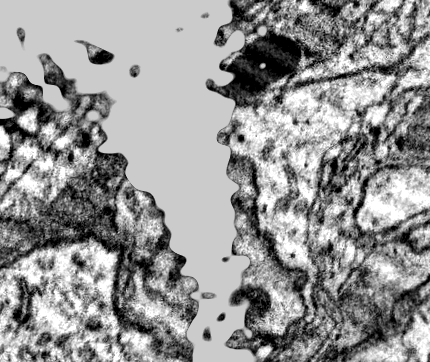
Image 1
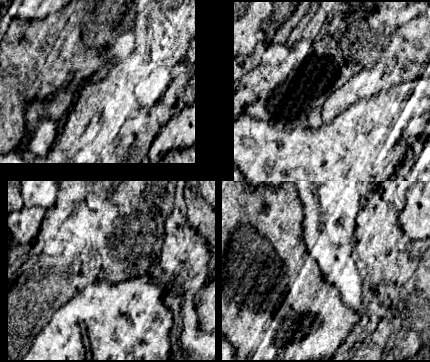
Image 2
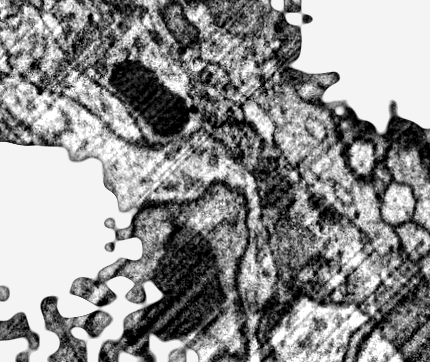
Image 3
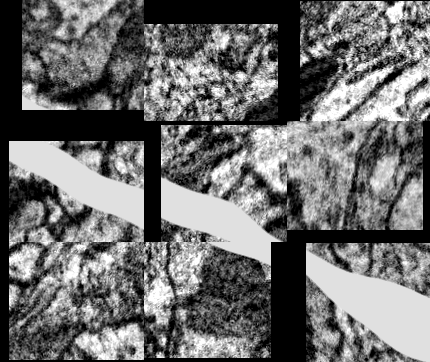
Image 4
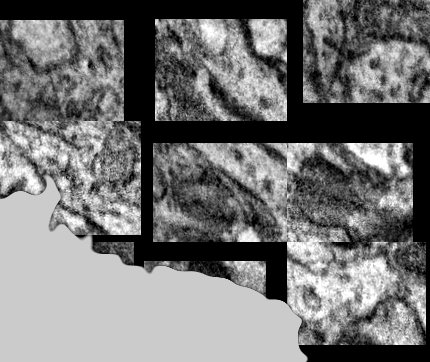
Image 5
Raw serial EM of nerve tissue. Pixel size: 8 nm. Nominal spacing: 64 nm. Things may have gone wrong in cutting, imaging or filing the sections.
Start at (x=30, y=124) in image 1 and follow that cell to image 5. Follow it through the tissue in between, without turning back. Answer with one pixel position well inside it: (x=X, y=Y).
(x=270, y=32)

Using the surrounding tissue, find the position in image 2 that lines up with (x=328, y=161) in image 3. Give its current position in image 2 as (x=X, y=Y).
(x=80, y=132)

